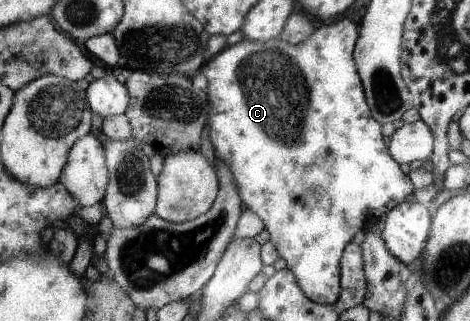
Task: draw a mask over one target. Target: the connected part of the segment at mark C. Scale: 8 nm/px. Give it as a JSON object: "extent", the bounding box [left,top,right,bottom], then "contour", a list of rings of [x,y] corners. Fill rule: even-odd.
{"extent":[198,17,415,305],"contour":[[[344,17],[323,26],[316,25],[314,32],[300,44],[291,45],[280,40],[279,37],[264,41],[242,39],[224,47],[224,50],[218,52],[214,58],[205,61],[198,70],[207,80],[206,94],[210,111],[207,114],[208,132],[206,134],[212,145],[213,156],[222,160],[222,164],[226,164],[226,168],[230,170],[230,176],[236,184],[236,192],[240,196],[242,206],[250,209],[250,212],[256,212],[256,216],[262,220],[264,228],[268,231],[269,241],[275,245],[279,257],[286,262],[285,268],[295,274],[299,287],[310,301],[324,305],[335,303],[340,296],[339,260],[342,258],[343,248],[351,242],[352,236],[358,231],[365,231],[366,224],[370,225],[370,222],[378,220],[382,214],[387,214],[415,189],[411,178],[406,178],[400,172],[395,159],[388,156],[386,146],[382,142],[382,134],[380,134],[380,123],[371,115],[354,59],[355,40],[358,36],[358,24]]]}

